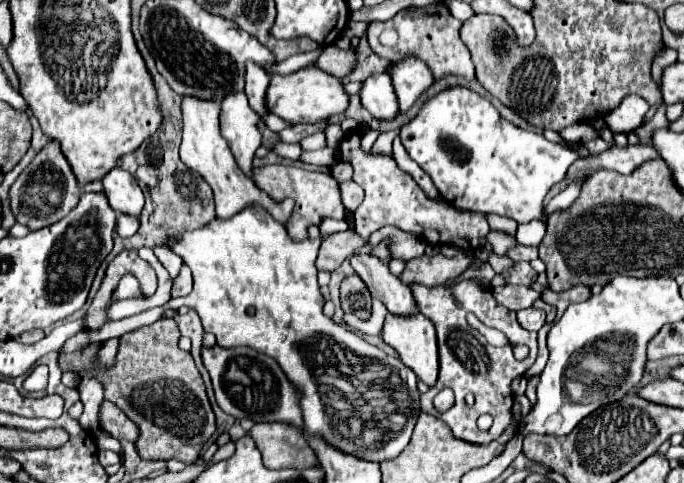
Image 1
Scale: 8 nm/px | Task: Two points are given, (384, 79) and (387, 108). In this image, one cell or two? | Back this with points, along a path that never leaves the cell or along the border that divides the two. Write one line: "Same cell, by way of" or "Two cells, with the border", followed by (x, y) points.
Same cell, by way of (383, 94)

